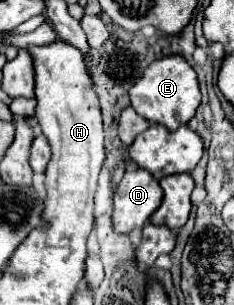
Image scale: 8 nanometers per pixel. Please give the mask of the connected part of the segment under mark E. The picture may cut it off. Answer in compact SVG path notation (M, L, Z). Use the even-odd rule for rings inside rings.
M162 56L154 60L146 72L134 82L134 88L130 88L130 100L132 108L146 118L150 124L160 124L166 130L176 130L182 124L188 124L198 106L200 106L200 88L194 68L182 58L182 56Z

